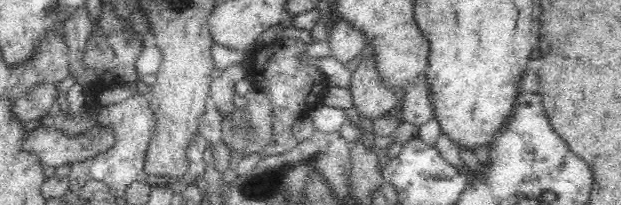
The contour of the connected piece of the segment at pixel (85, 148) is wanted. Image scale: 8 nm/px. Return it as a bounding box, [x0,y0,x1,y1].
[23,126,115,167]

